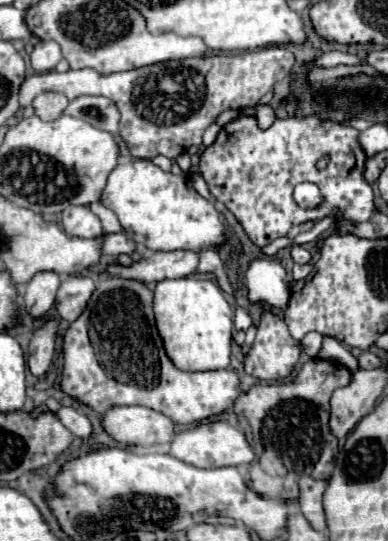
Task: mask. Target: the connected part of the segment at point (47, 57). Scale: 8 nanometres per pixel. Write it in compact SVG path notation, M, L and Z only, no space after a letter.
M38 41L30 59L32 59L32 67L36 69L36 73L52 71L58 65L58 61L62 59L60 45L56 41Z

